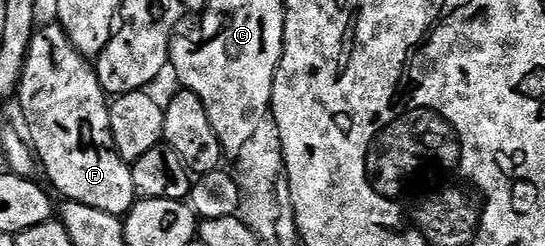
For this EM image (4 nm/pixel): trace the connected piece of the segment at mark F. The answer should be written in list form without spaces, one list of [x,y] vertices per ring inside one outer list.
[[[51,21],[48,27],[40,26],[36,30],[21,73],[18,99],[19,107],[23,110],[23,119],[27,122],[26,134],[41,164],[42,174],[47,174],[46,182],[56,192],[59,190],[64,200],[72,199],[81,205],[101,209],[105,213],[126,216],[136,203],[137,196],[133,189],[131,168],[117,153],[111,136],[109,96],[99,84],[94,66],[76,49],[73,41],[69,41],[58,22]]]

